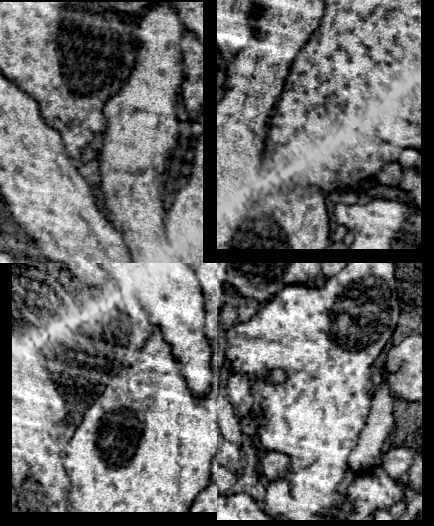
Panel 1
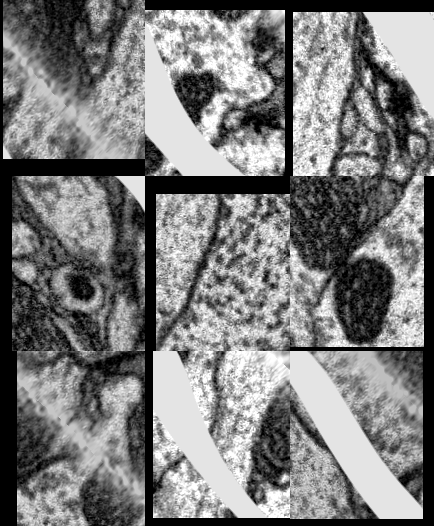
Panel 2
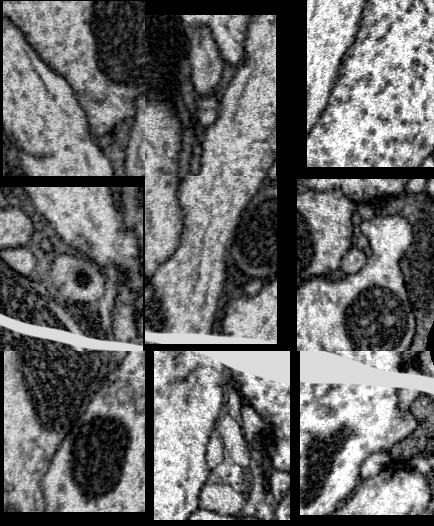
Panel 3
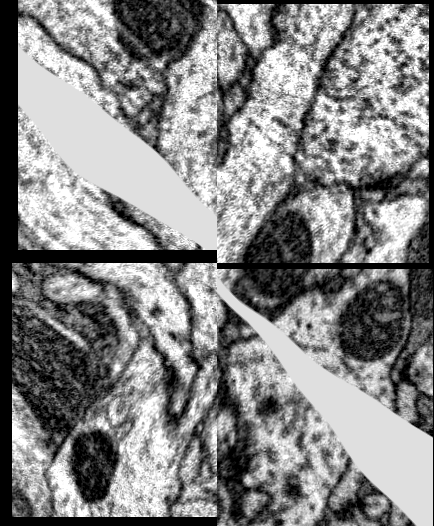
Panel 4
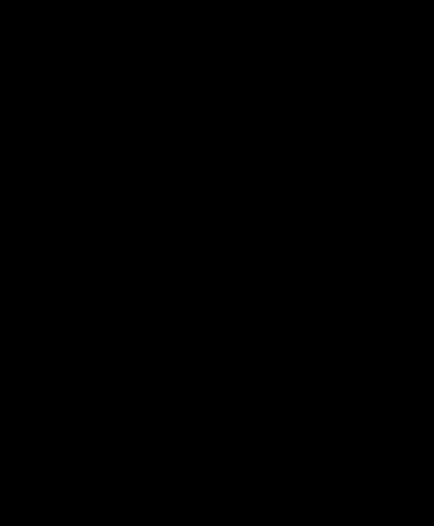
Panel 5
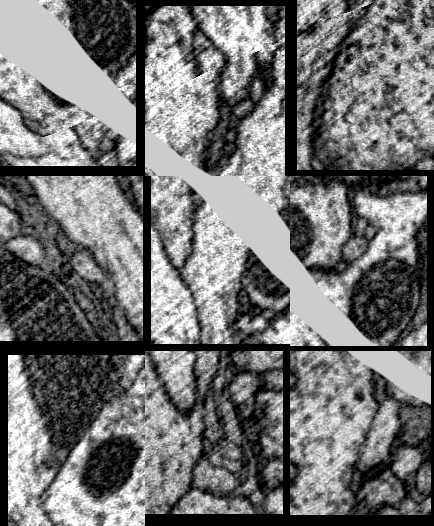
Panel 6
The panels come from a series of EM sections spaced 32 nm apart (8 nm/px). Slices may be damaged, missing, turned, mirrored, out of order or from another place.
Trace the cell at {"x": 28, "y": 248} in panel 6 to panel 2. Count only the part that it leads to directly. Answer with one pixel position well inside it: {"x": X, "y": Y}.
{"x": 22, "y": 269}

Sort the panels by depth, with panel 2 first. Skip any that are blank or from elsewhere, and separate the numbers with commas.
2, 3, 4, 1, 6

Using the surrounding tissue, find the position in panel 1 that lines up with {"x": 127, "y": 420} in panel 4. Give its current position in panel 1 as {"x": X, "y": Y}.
{"x": 153, "y": 393}

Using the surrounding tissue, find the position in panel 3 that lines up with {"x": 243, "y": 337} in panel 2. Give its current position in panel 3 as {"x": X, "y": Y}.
{"x": 392, "y": 134}

